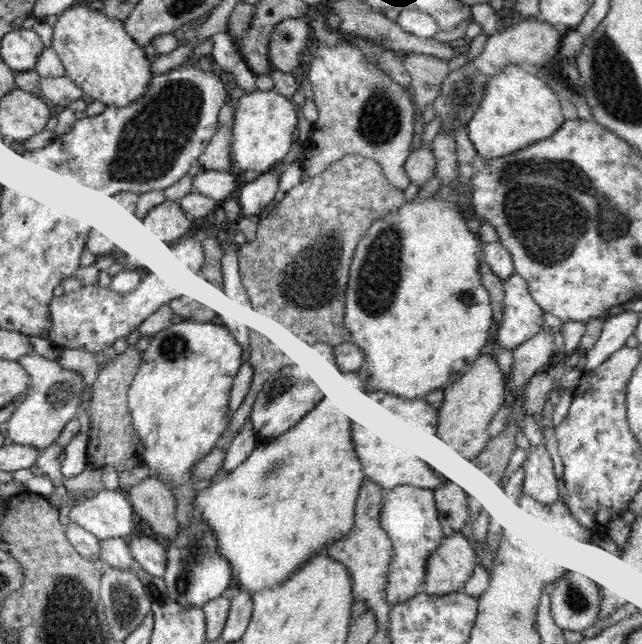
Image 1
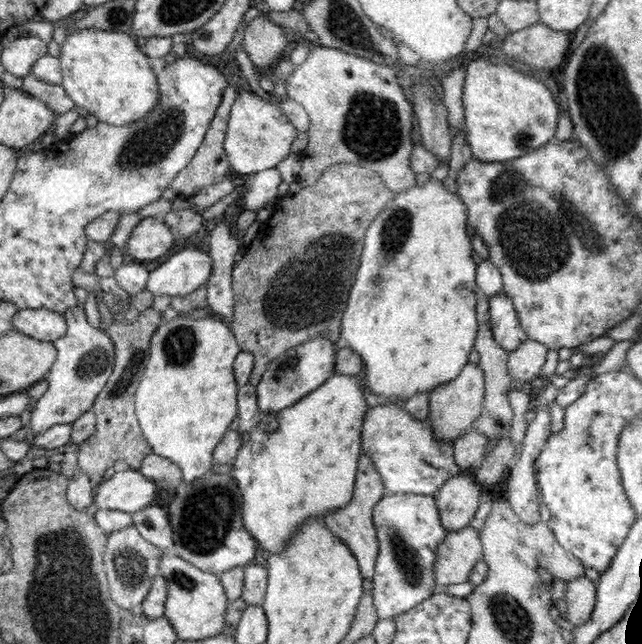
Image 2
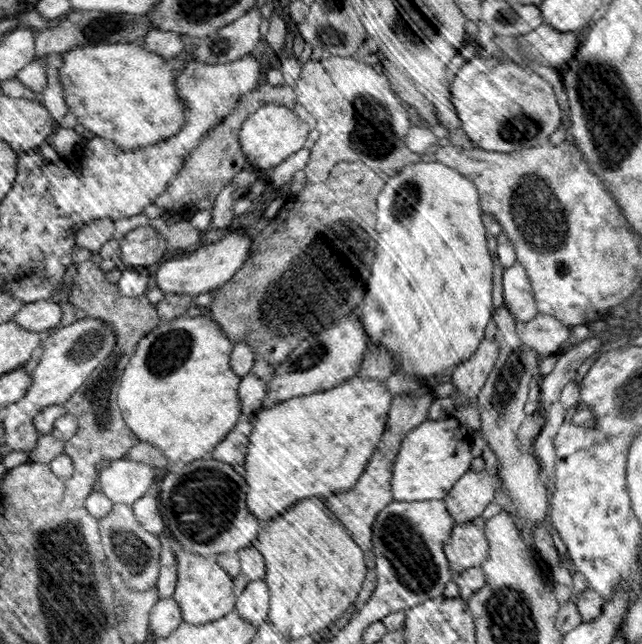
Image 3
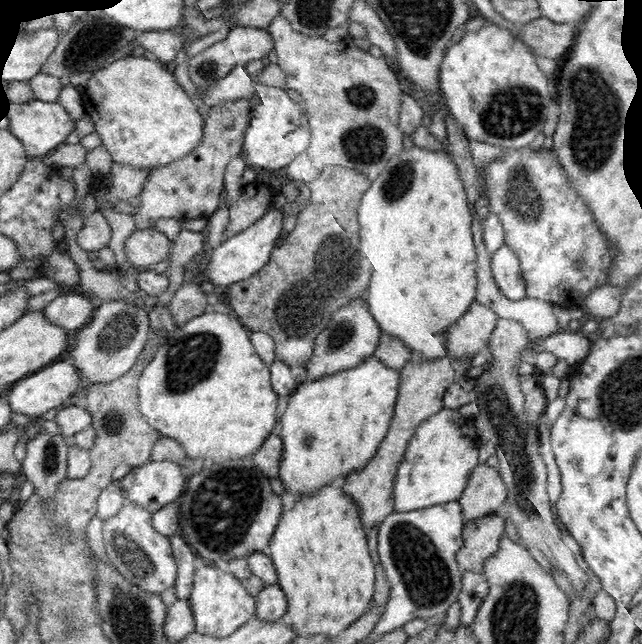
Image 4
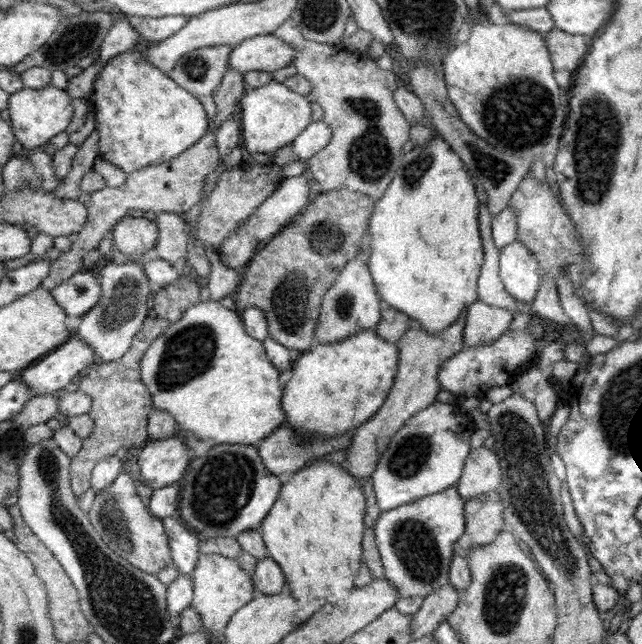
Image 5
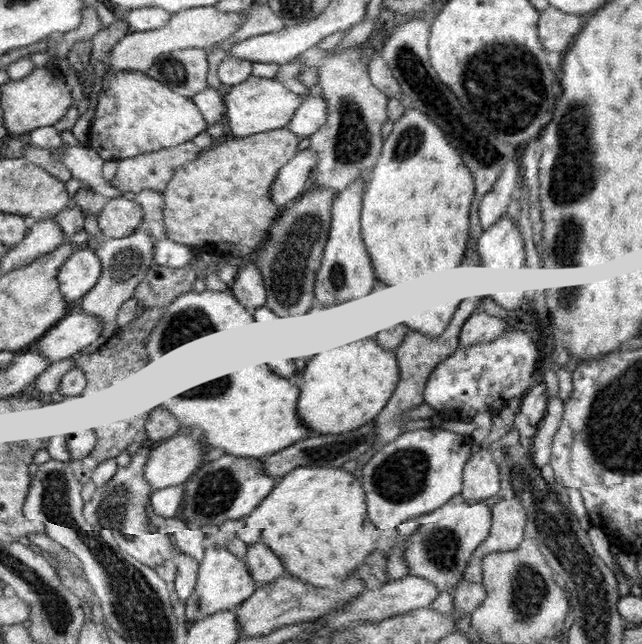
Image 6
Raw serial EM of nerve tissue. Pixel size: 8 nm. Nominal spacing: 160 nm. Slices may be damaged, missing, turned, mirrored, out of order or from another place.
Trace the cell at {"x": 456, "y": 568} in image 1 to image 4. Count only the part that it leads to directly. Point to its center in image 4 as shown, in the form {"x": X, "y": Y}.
{"x": 482, "y": 536}

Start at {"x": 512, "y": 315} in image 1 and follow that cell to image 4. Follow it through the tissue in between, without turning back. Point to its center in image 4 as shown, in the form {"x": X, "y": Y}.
{"x": 507, "y": 271}

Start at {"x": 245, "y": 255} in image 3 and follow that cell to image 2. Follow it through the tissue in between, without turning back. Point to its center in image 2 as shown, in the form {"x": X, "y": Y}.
{"x": 186, "y": 271}

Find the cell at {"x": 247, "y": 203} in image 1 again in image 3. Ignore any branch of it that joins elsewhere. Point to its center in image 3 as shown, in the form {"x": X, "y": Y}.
{"x": 360, "y": 119}

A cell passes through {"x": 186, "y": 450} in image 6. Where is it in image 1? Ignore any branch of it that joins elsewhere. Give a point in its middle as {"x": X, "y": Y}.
{"x": 109, "y": 515}

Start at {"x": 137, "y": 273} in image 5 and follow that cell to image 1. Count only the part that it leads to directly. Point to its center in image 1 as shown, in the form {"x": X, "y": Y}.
{"x": 56, "y": 394}

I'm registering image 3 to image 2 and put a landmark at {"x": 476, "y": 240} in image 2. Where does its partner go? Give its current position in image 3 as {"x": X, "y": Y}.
{"x": 485, "y": 225}

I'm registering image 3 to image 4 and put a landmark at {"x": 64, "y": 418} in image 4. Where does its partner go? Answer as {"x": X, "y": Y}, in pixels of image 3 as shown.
{"x": 46, "y": 409}

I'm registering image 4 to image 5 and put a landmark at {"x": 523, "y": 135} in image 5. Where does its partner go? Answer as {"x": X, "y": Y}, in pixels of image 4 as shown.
{"x": 516, "y": 125}

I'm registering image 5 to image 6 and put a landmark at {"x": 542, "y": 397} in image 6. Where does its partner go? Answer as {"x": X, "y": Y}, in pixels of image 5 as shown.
{"x": 556, "y": 383}

